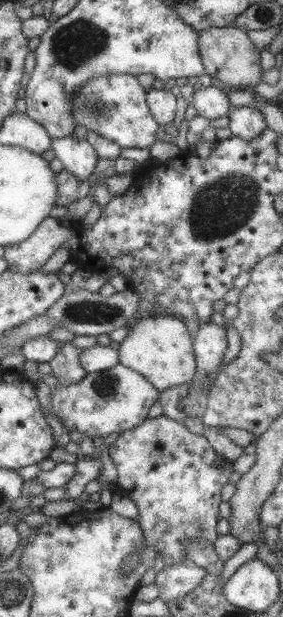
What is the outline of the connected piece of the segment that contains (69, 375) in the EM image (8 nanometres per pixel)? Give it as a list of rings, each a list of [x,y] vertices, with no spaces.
[[[72,342],[57,343],[55,355],[48,361],[51,374],[61,385],[71,385],[84,379],[86,371],[79,365],[79,352],[81,349],[75,347]]]

